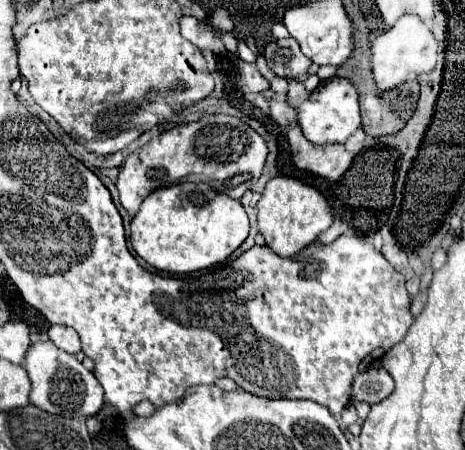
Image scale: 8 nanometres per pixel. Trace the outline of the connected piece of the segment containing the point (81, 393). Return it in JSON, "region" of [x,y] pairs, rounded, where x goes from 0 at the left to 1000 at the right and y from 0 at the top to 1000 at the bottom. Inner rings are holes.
{"region":[[[112,760],[69,764],[47,813],[56,818],[69,849],[65,898],[95,916],[125,924],[202,924],[224,902],[224,867],[206,836],[185,822],[159,787],[120,773]]]}

